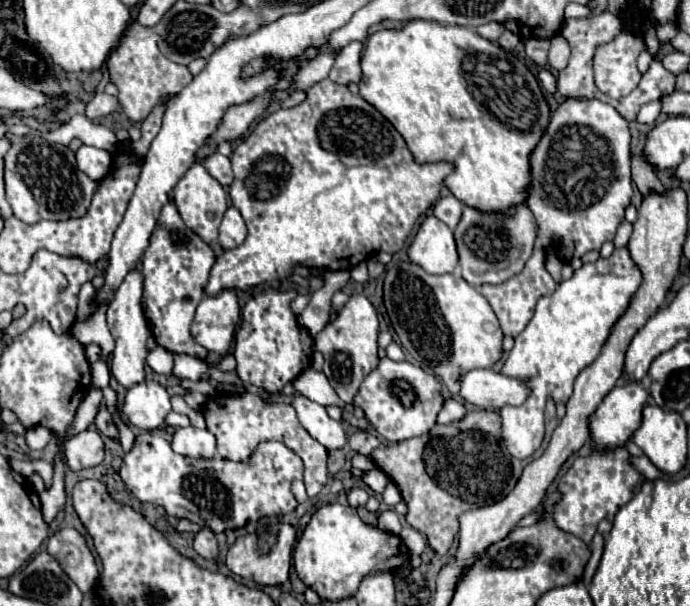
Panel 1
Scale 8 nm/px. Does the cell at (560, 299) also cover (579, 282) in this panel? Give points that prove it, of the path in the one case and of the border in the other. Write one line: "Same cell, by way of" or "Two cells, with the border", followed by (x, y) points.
Same cell, by way of (569, 290)

